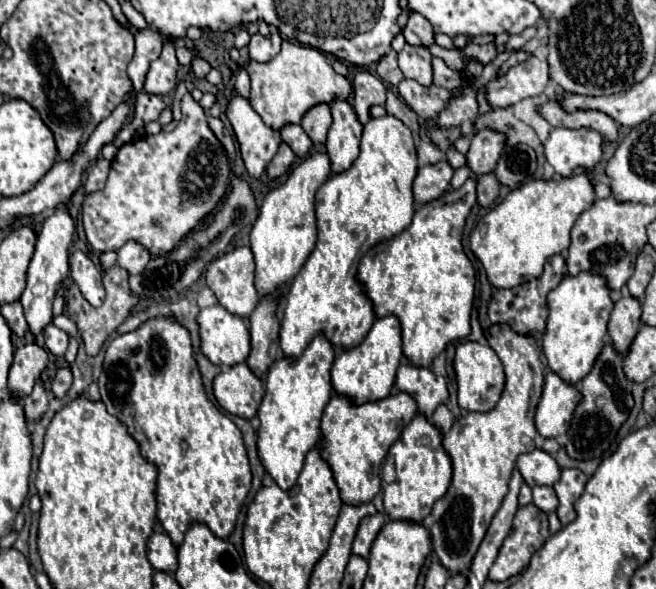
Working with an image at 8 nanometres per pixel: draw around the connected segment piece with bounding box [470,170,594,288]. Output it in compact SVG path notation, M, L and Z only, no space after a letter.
M576 170L572 178L532 180L512 190L492 208L470 234L470 250L480 260L494 288L514 288L540 276L548 256L560 254L570 244L570 230L576 218L592 206L594 192L586 170Z

